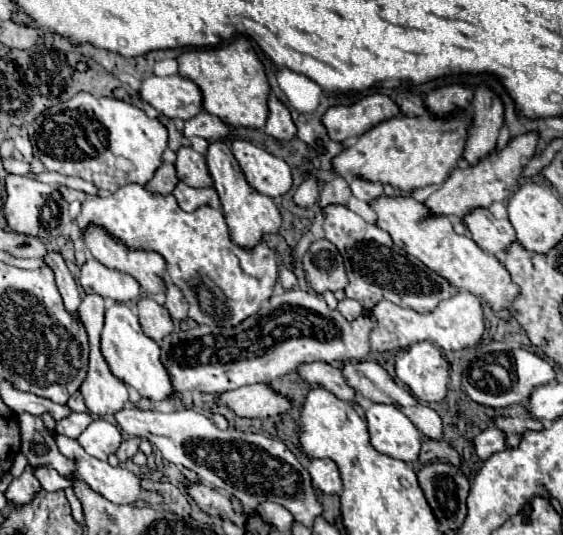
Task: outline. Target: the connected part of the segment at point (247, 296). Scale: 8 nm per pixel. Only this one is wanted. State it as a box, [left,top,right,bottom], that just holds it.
[77,184,279,326]

